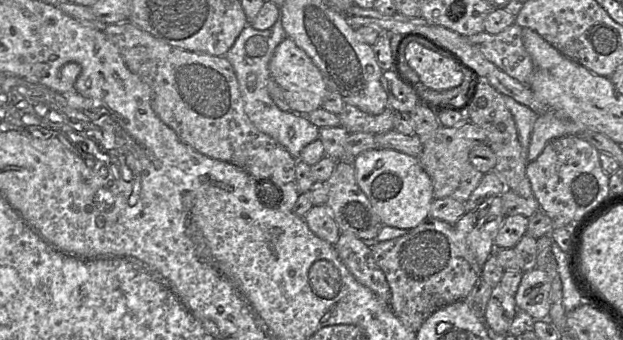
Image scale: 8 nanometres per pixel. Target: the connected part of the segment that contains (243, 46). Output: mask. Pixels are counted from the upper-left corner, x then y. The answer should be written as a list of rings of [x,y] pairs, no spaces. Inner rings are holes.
[[[280,18],[266,30],[257,30],[251,24],[246,25],[237,37],[233,46],[225,57],[232,64],[240,86],[244,109],[252,123],[262,132],[266,133],[296,159],[302,149],[319,138],[319,129],[311,123],[307,116],[292,111],[283,111],[273,102],[268,92],[268,82],[271,79],[269,63],[277,46],[287,37]]]

